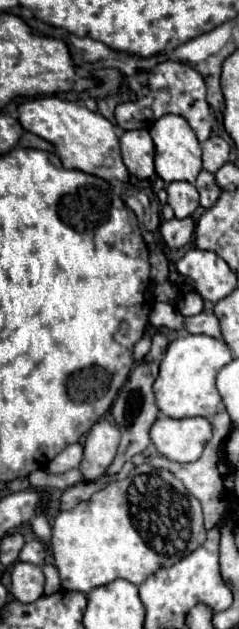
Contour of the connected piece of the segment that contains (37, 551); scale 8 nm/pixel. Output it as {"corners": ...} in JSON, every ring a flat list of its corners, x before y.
{"corners":[[27,539,19,553,19,561,29,561,35,565,43,565,45,557,47,557,47,551,39,539]]}

